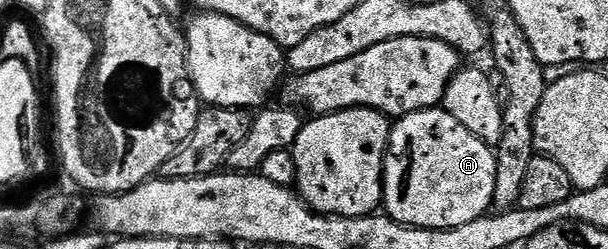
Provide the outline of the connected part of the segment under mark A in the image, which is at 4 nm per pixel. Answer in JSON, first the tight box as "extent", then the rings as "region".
{"extent":[382,109,497,229],"region":[[[445,109],[401,116],[391,126],[390,144],[382,166],[382,207],[385,214],[404,225],[420,229],[452,229],[456,225],[468,225],[468,221],[476,221],[491,210],[496,189],[497,160],[491,144],[468,133],[468,129],[464,129],[464,125],[460,125],[460,121],[456,121],[456,117]]]}

